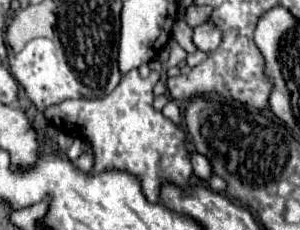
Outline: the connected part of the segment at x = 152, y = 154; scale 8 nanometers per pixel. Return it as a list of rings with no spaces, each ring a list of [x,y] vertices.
[[[132,69],[126,75],[122,75],[118,87],[112,93],[108,93],[106,97],[100,97],[100,99],[68,99],[68,101],[62,101],[58,105],[50,105],[44,111],[44,117],[50,117],[50,123],[58,121],[62,129],[68,129],[68,121],[70,121],[70,125],[76,131],[84,133],[84,137],[86,137],[86,141],[90,141],[94,157],[96,157],[92,173],[102,173],[108,169],[128,171],[140,179],[142,191],[148,197],[148,201],[152,201],[152,203],[160,201],[160,185],[164,181],[176,181],[178,185],[184,185],[184,183],[188,183],[188,179],[192,175],[190,153],[184,145],[184,141],[186,141],[184,129],[180,125],[176,125],[174,121],[166,119],[160,111],[154,111],[154,107],[152,107],[152,101],[154,101],[152,87],[158,79],[160,79],[158,71],[150,71],[148,77],[140,77],[138,69]]]

